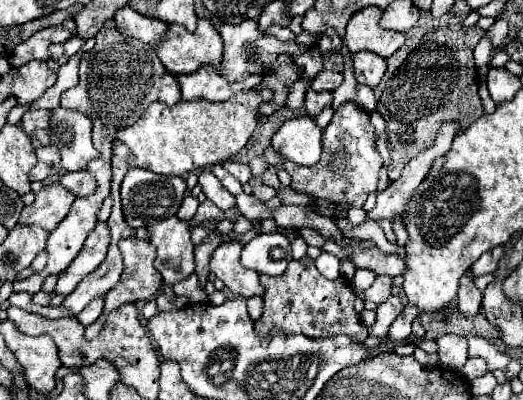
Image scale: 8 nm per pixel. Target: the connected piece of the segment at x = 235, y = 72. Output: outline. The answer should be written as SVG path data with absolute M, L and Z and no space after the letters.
M246 19L240 25L222 25L220 37L224 41L224 53L222 53L222 69L218 69L218 73L226 81L240 81L254 73L268 75L274 69L278 55L286 53L291 56L300 55L308 49L308 45L298 45L294 41L282 43L274 35L262 35L258 31L258 23L254 19Z

